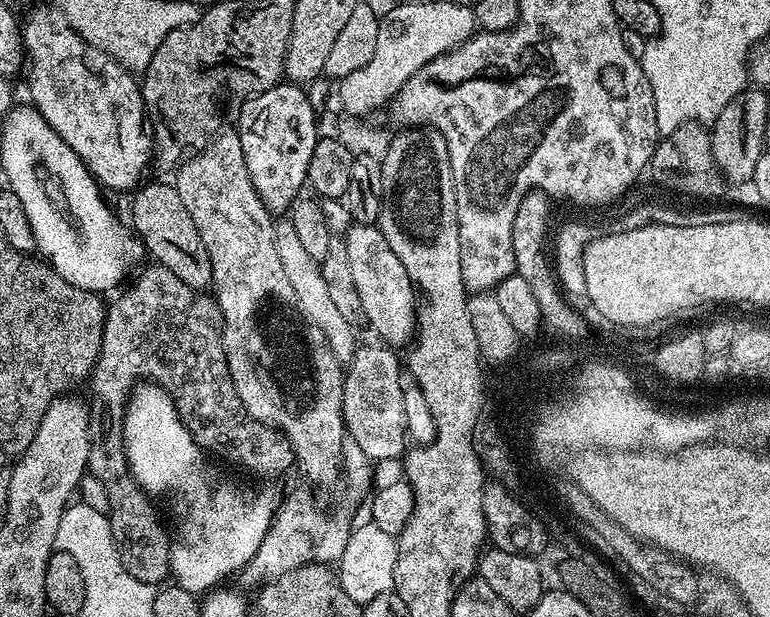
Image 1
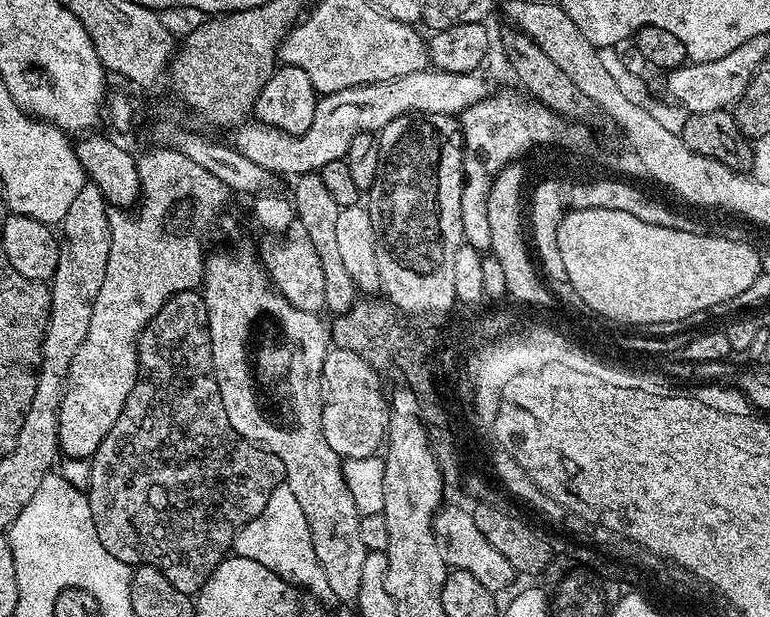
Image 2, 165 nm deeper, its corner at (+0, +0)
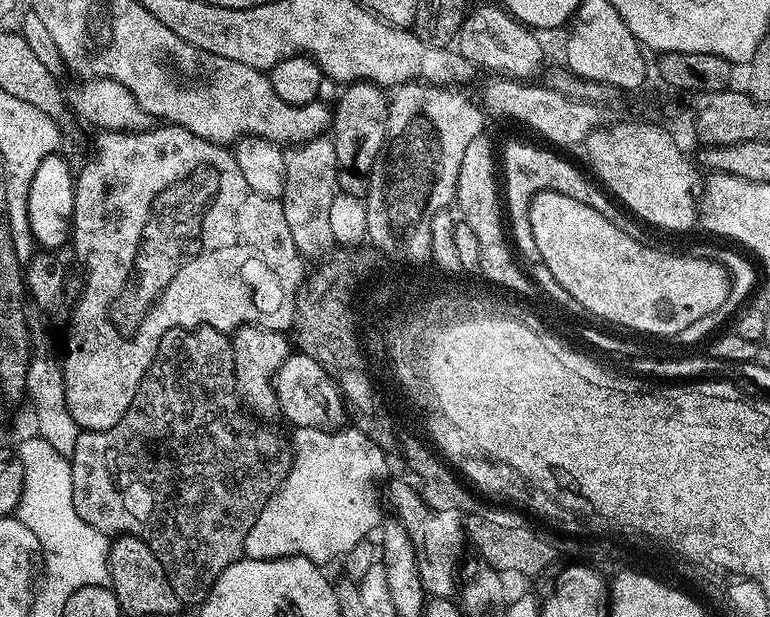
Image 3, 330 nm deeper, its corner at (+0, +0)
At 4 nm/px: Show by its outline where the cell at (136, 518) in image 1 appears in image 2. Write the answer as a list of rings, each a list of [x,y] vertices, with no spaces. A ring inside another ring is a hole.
[[[199,291],[179,292],[171,296],[162,306],[162,310],[158,310],[158,314],[154,314],[154,318],[140,333],[136,354],[138,357],[136,385],[132,387],[126,398],[126,406],[118,418],[118,422],[114,422],[110,434],[106,434],[102,446],[96,451],[96,455],[91,461],[92,484],[96,486],[104,484],[104,505],[98,508],[98,515],[95,517],[96,526],[100,532],[102,545],[106,546],[106,550],[114,558],[120,559],[122,563],[129,566],[145,564],[154,566],[158,570],[162,570],[166,574],[166,578],[170,578],[170,582],[175,588],[189,594],[196,594],[199,593],[201,586],[208,581],[208,575],[218,567],[221,560],[229,555],[240,527],[255,518],[256,513],[262,510],[262,506],[266,506],[266,502],[270,502],[270,494],[274,494],[274,490],[285,483],[282,458],[278,458],[278,454],[261,448],[260,445],[253,444],[251,440],[240,436],[238,430],[234,430],[230,426],[230,418],[226,418],[226,410],[222,406],[212,361],[208,311],[204,305],[204,297]]]

